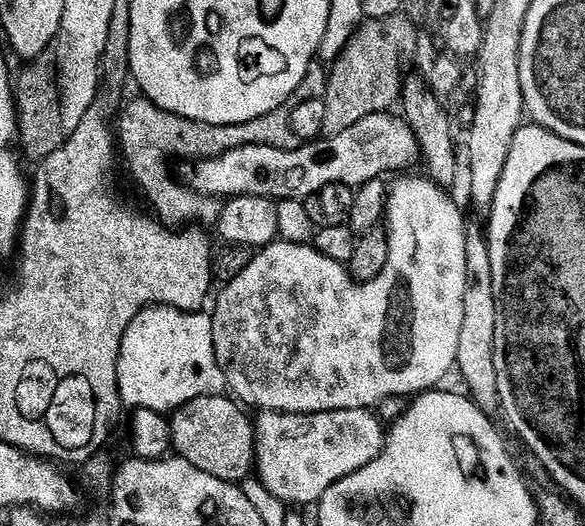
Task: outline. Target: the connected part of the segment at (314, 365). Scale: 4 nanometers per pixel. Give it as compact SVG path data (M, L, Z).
M403 176L399 183L394 187L390 187L387 196L387 212L385 215L385 229L387 231L387 239L389 240L389 264L385 264L385 268L381 272L381 276L377 276L368 282L357 282L351 277L351 271L347 268L327 268L331 270L311 270L311 258L313 259L313 250L310 245L302 246L301 244L293 244L276 240L270 246L262 247L252 257L249 268L245 268L245 272L241 272L241 276L237 276L237 280L226 283L222 287L223 290L214 299L215 314L210 315L211 323L213 324L213 344L215 345L215 355L219 363L223 365L223 374L227 378L227 390L244 407L252 408L251 406L259 406L260 411L275 410L278 414L320 414L321 412L329 412L330 410L371 410L378 407L379 403L383 402L389 396L397 396L398 394L406 396L418 396L428 390L434 390L440 385L439 382L447 373L454 371L457 366L457 352L461 344L461 326L465 324L465 294L467 292L467 228L469 225L468 219L463 219L463 214L459 211L459 206L450 198L448 191L444 187L431 181L430 177L422 176L423 178L407 178L411 176Z

